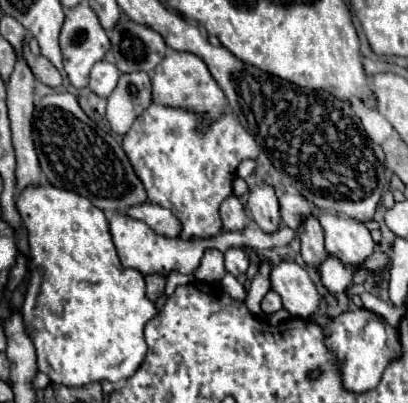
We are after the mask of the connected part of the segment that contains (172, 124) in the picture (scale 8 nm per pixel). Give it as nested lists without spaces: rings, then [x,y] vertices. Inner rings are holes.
[[[151,103],[133,123],[133,127],[123,135],[123,149],[127,157],[133,163],[135,173],[143,181],[149,201],[159,203],[161,207],[167,207],[181,223],[181,239],[191,239],[191,237],[215,237],[221,233],[221,215],[219,215],[219,205],[223,199],[227,199],[233,193],[233,179],[235,179],[235,169],[243,159],[255,159],[255,139],[243,129],[239,119],[231,113],[227,107],[225,113],[211,121],[207,129],[201,129],[203,115],[181,109],[181,107],[167,107],[167,105],[157,105]]]

